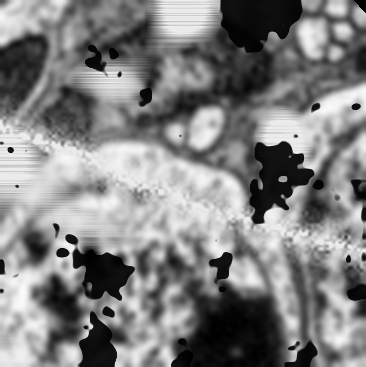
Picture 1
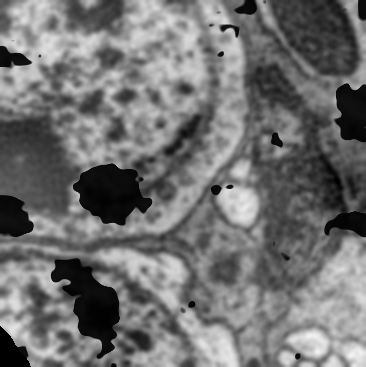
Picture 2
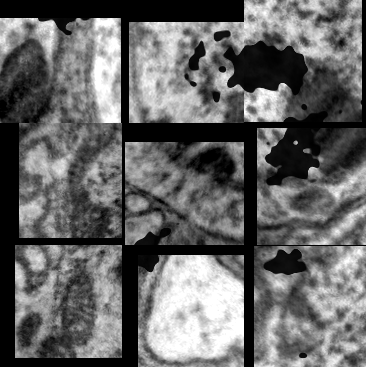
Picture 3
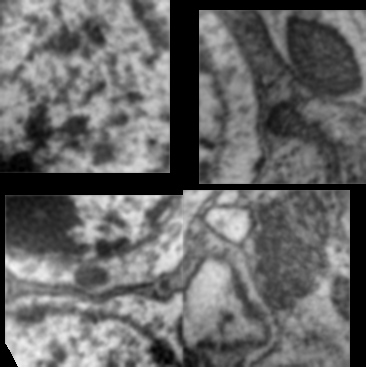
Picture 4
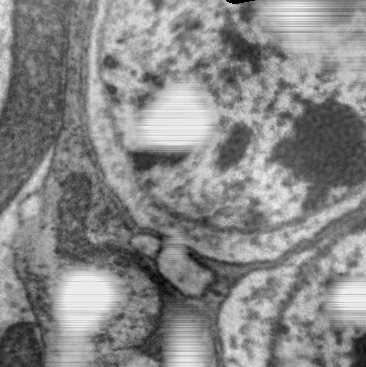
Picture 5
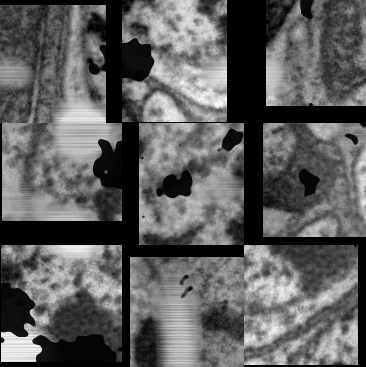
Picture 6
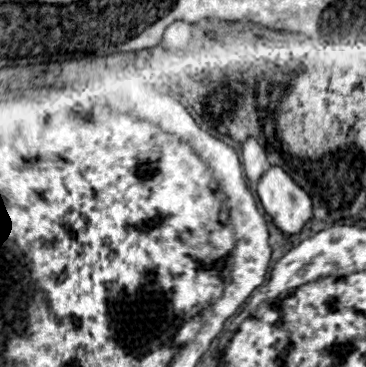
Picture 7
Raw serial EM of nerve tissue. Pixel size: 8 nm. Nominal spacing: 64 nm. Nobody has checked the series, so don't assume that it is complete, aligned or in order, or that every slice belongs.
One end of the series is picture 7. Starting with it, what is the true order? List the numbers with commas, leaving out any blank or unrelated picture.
7, 5, 6, 1, 2, 4, 3

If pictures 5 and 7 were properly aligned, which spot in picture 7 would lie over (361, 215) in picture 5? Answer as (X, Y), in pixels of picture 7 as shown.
(214, 351)

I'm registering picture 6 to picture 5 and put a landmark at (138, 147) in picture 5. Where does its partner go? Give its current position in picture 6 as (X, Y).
(149, 234)

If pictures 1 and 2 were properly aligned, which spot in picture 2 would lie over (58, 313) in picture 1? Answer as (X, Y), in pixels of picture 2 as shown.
(96, 12)

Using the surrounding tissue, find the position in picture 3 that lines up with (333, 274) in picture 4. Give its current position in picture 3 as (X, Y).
(80, 283)

